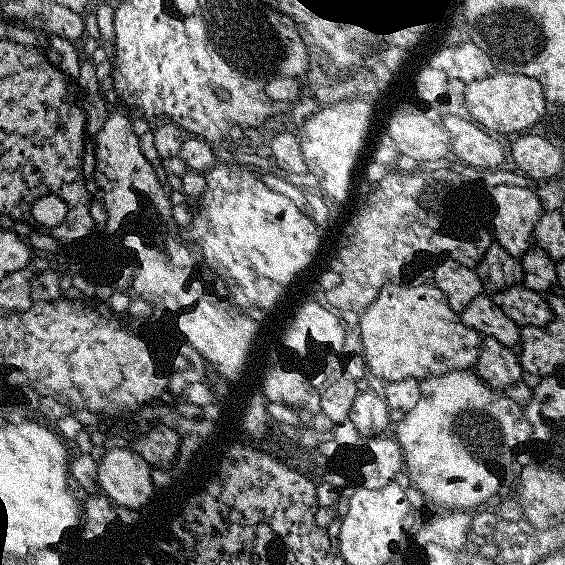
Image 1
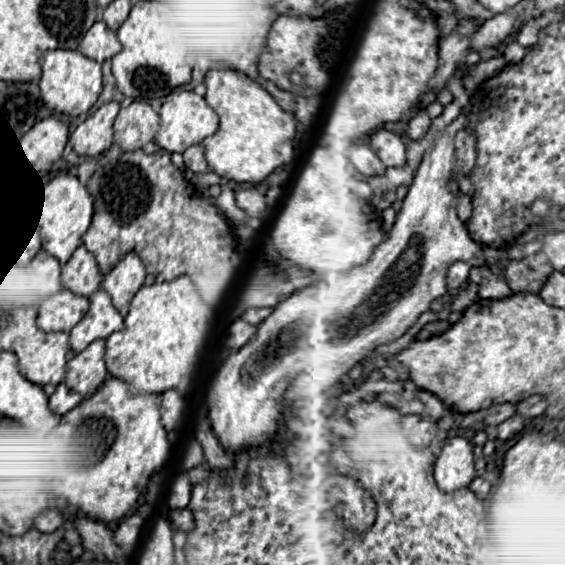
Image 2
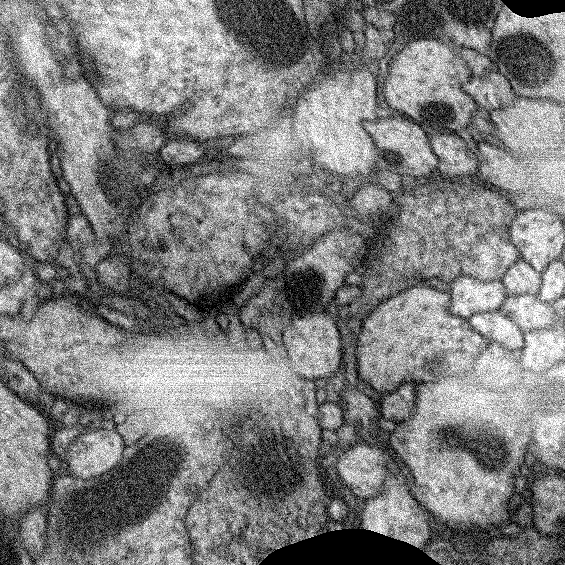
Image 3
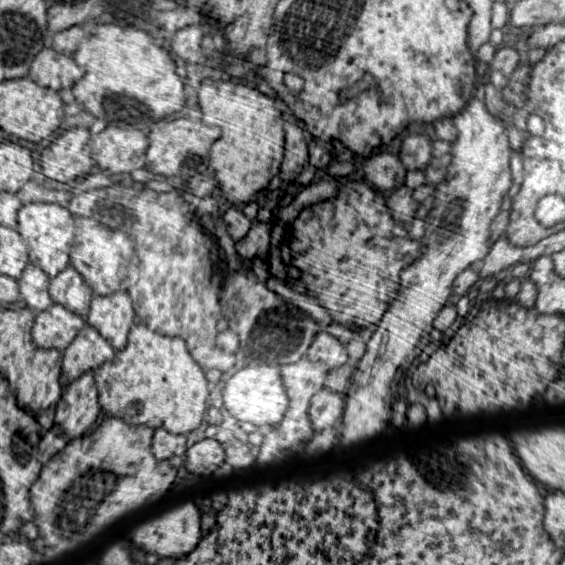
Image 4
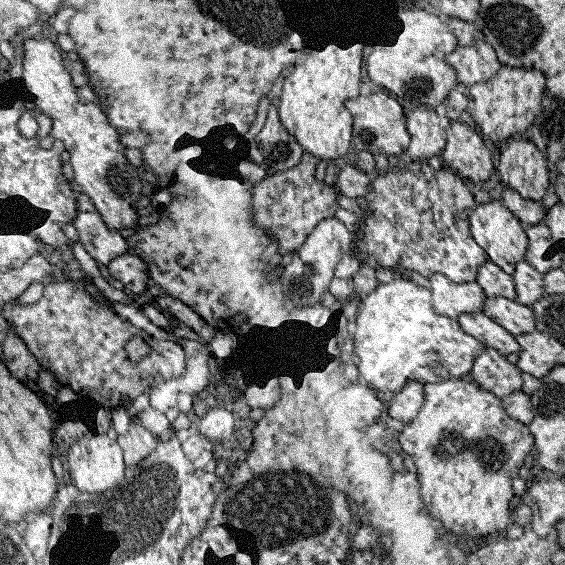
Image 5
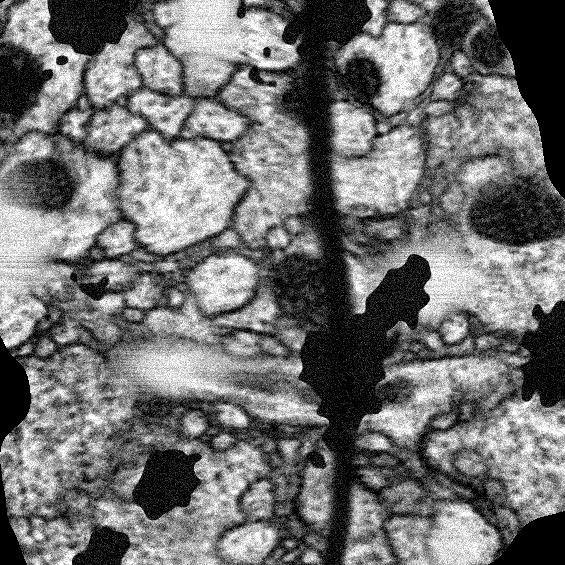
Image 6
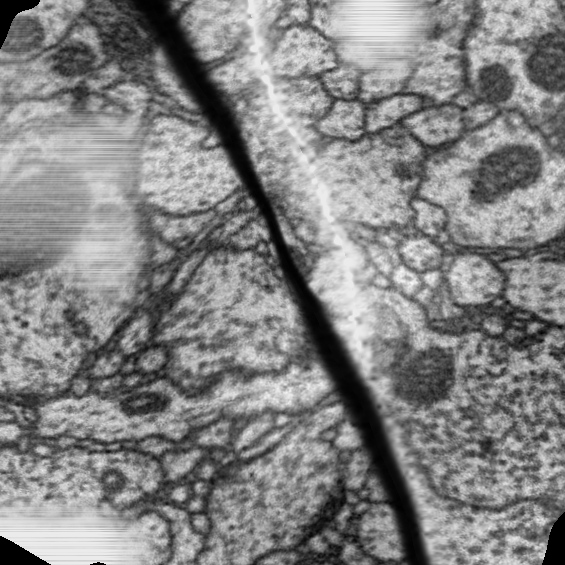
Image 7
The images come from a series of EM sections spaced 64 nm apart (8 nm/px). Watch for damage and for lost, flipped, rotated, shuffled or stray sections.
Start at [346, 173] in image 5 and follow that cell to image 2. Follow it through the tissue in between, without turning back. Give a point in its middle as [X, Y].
[248, 202]

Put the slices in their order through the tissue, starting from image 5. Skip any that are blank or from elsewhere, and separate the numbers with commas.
5, 3, 7, 4, 1, 6, 2

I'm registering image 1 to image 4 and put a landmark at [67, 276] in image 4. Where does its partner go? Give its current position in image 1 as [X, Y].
[501, 257]

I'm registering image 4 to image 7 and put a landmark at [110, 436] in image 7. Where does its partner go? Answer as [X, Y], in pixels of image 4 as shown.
[504, 186]

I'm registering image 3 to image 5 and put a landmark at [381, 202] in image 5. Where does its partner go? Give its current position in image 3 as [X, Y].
[408, 217]

